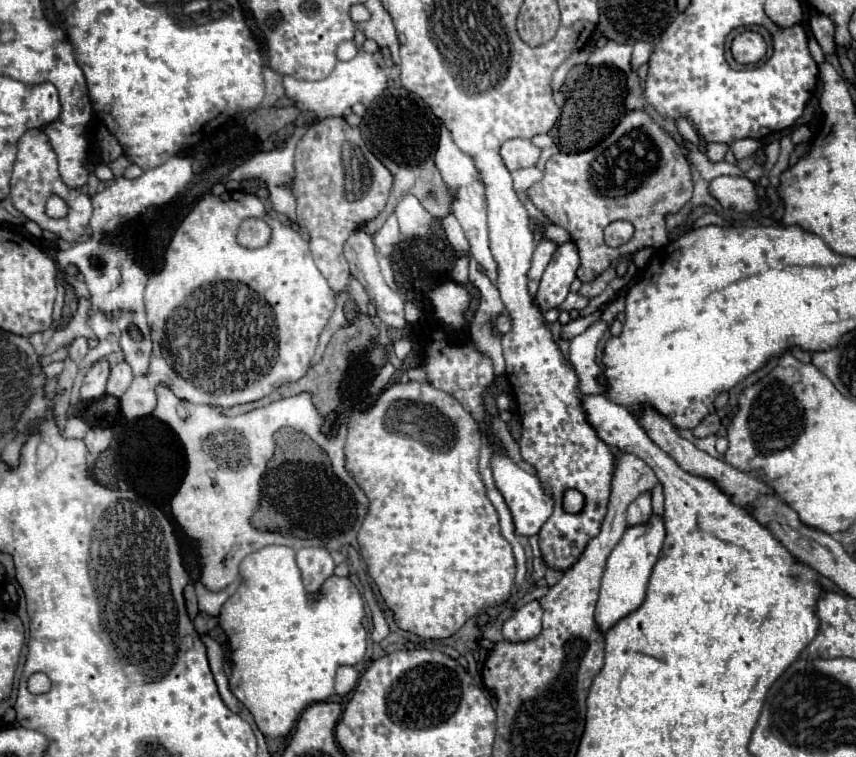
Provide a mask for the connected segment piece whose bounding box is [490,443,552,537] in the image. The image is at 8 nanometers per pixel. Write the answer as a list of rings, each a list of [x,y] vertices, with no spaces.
[[[492,443],[494,453],[490,459],[490,469],[494,475],[494,483],[496,489],[502,493],[512,519],[514,519],[514,527],[516,527],[516,535],[538,535],[540,527],[546,523],[546,519],[552,515],[552,499],[544,493],[538,477],[534,473],[526,473],[524,469],[520,469],[496,443]]]

